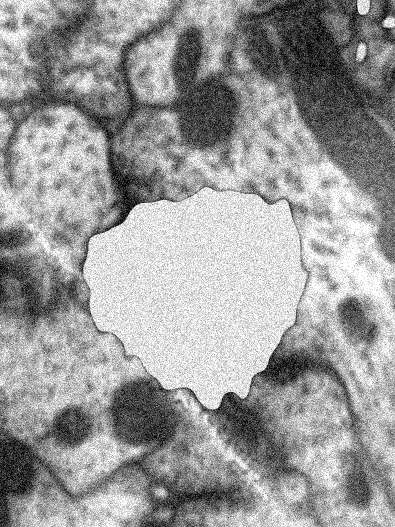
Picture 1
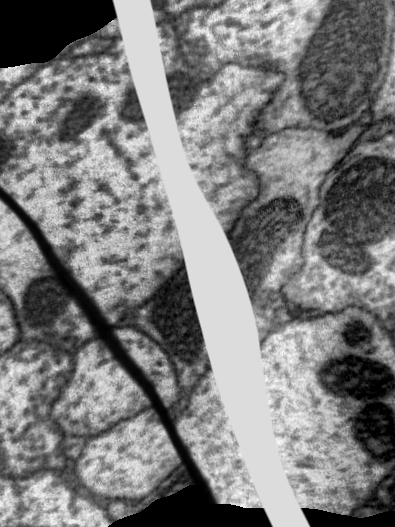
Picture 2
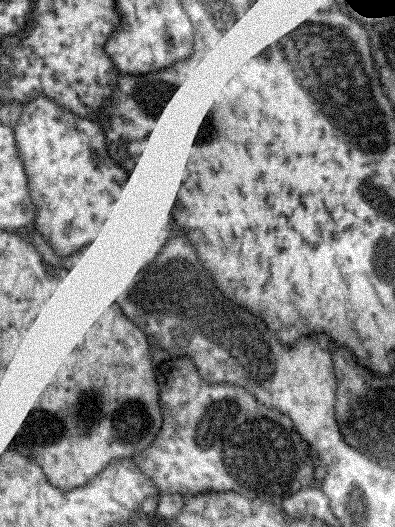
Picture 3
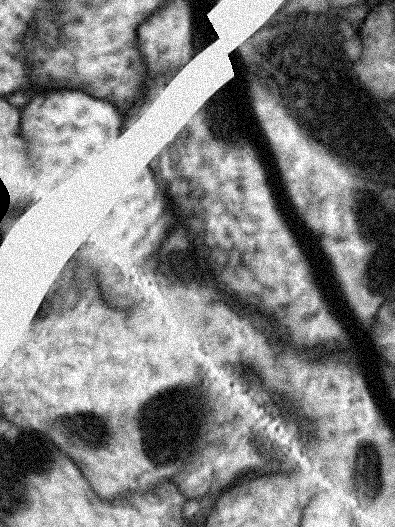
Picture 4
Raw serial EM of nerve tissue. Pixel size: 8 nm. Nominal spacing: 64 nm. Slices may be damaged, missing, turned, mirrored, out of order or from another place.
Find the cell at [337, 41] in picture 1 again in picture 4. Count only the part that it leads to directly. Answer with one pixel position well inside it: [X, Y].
[353, 44]

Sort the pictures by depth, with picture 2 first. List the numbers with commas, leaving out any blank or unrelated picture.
2, 3, 4, 1

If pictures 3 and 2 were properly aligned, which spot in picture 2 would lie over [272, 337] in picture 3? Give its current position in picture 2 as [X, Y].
[263, 202]

